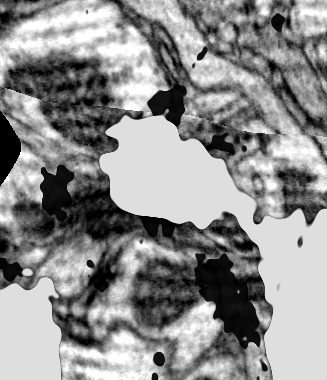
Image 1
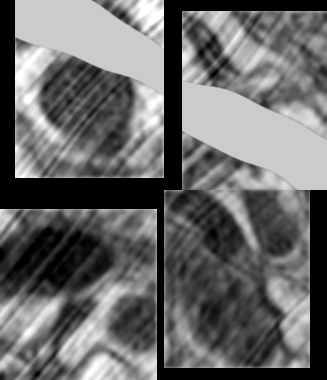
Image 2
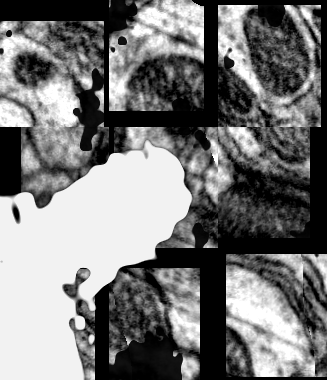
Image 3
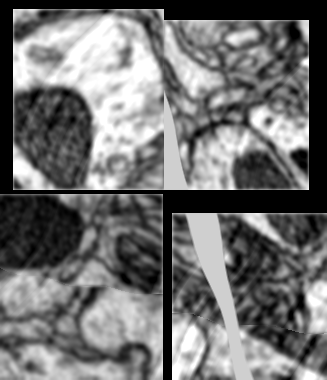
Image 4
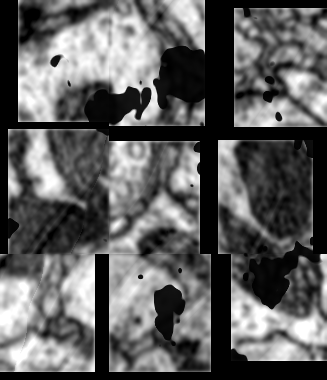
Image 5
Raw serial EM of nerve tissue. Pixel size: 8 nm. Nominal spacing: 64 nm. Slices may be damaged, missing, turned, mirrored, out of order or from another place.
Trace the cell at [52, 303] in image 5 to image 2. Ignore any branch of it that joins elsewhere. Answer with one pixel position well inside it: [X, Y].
[46, 349]

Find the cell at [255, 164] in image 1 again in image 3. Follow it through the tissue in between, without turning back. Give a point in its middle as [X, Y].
[258, 36]

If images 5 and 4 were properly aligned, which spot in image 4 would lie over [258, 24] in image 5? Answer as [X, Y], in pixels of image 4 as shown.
[209, 58]

